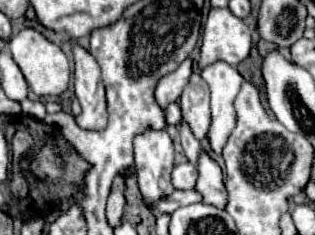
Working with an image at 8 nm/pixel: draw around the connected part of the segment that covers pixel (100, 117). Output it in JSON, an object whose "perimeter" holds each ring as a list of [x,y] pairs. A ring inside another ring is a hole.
{"perimeter":[[[76,40],[70,42],[76,64],[74,92],[82,104],[82,114],[76,116],[76,124],[86,130],[102,130],[106,126],[106,98],[98,62]]]}

